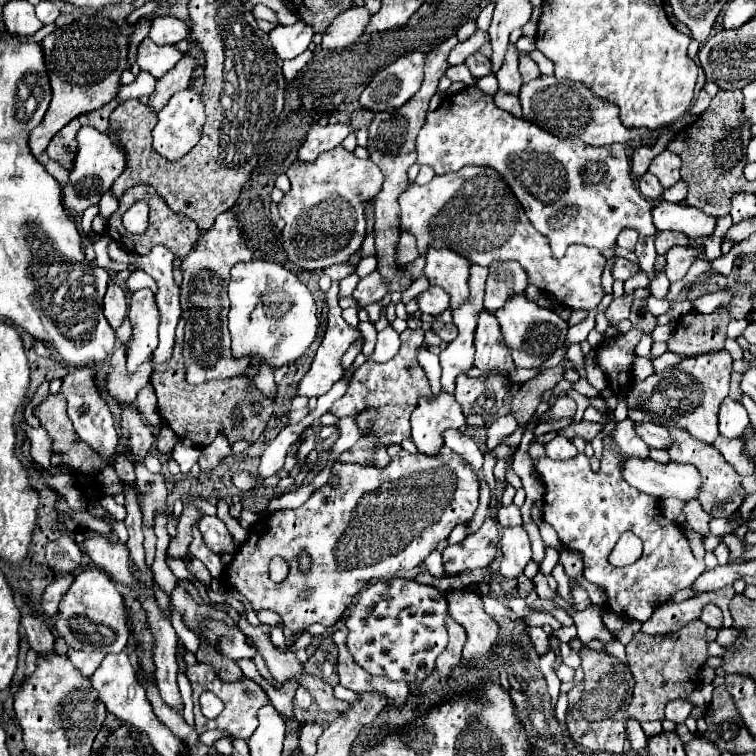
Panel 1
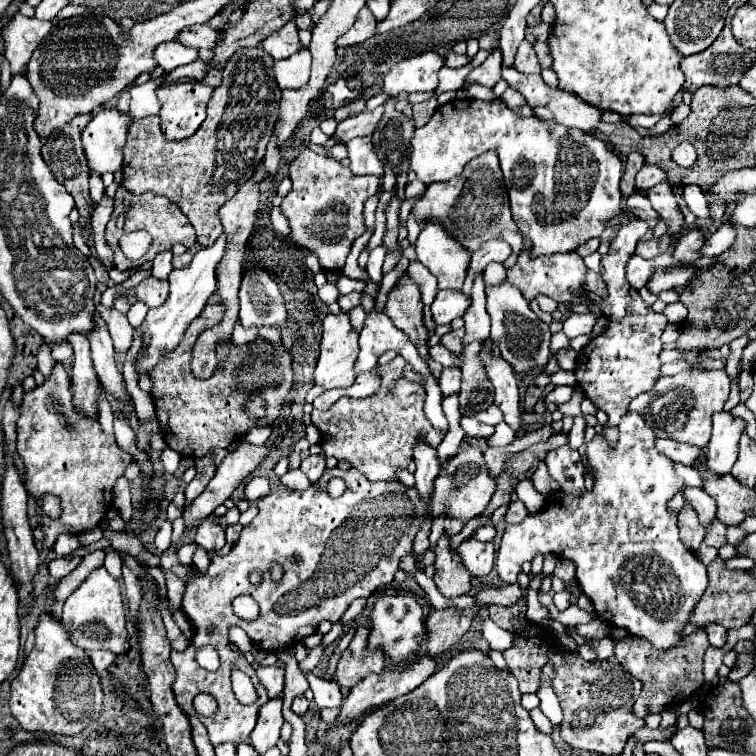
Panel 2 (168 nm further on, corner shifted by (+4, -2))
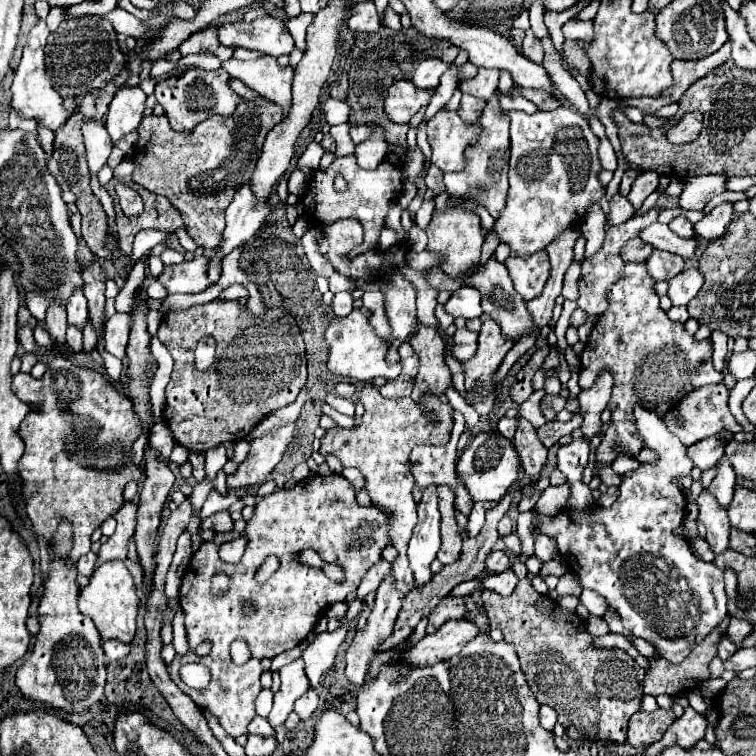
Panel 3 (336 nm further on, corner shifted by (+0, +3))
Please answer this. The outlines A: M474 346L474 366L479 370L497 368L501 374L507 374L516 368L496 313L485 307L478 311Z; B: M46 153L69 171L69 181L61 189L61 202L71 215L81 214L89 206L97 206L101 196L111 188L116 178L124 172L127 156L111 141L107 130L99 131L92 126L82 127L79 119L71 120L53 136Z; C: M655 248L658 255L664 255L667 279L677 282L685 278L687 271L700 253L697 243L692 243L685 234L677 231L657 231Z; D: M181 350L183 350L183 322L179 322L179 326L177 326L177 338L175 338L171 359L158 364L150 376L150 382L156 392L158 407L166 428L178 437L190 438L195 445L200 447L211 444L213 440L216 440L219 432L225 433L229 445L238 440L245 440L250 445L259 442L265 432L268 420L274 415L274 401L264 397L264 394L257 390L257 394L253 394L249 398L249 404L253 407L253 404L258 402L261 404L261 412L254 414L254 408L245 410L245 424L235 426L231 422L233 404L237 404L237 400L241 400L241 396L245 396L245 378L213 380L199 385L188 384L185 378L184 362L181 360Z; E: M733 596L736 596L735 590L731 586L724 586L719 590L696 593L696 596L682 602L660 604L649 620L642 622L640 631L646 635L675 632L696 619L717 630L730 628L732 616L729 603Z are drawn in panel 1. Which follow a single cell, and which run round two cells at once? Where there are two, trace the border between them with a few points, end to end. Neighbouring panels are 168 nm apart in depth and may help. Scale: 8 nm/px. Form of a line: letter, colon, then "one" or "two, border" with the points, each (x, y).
A: one
B: two, border (82, 127), (75, 134), (76, 150), (69, 169)
C: two, border (691, 243), (686, 246), (672, 246), (664, 255)
D: one
E: two, border (700, 618), (700, 611), (708, 603), (714, 603), (721, 610), (722, 626)

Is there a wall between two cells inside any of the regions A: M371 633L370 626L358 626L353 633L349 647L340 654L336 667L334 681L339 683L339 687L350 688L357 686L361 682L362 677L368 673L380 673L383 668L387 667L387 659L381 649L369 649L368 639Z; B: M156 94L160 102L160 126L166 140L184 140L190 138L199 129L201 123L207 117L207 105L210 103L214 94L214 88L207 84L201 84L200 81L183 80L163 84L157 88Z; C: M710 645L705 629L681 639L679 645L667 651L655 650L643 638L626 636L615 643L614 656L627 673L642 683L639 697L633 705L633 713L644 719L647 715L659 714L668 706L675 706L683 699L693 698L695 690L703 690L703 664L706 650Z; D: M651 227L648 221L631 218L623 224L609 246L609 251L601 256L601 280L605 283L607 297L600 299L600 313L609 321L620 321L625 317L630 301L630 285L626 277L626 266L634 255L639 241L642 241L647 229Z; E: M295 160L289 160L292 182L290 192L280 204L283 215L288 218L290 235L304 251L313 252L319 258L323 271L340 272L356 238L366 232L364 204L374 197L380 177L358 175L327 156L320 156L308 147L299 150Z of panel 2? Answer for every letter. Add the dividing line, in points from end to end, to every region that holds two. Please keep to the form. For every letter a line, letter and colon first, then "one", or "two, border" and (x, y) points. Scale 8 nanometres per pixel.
A: one
B: one
C: one
D: one
E: one

